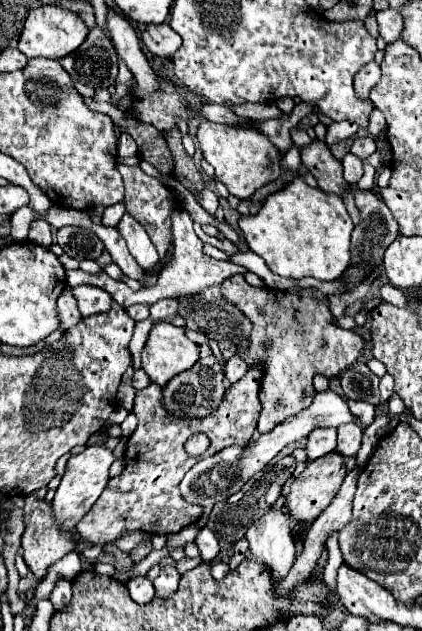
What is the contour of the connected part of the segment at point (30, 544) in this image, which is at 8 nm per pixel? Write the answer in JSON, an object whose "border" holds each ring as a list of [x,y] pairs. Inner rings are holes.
{"border":[[[35,498],[33,506],[27,510],[25,514],[25,534],[21,538],[21,548],[23,548],[23,560],[29,566],[29,570],[35,574],[35,578],[43,580],[47,574],[47,568],[51,564],[55,564],[57,560],[61,560],[65,554],[73,552],[77,542],[73,534],[65,534],[65,530],[61,530],[53,518],[53,510],[51,504],[47,502],[37,502],[41,498]]]}

